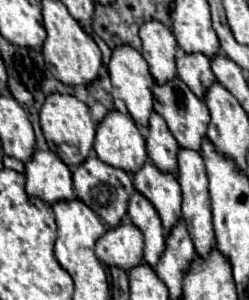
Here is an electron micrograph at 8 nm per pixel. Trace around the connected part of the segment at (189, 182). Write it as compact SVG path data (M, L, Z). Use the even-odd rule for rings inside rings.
M179 148L179 152L177 152L177 180L179 180L181 192L183 192L183 220L185 220L185 226L189 230L189 236L195 244L197 254L205 256L215 244L215 234L213 234L213 224L211 224L211 204L209 204L209 194L207 194L205 164L203 164L203 158L197 150Z

